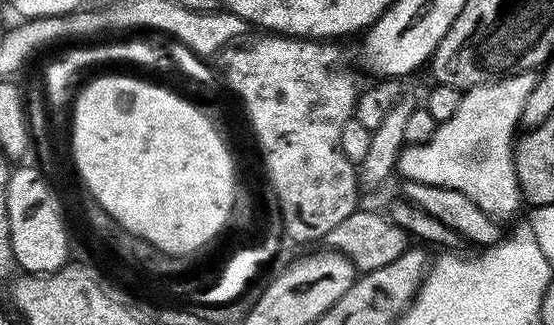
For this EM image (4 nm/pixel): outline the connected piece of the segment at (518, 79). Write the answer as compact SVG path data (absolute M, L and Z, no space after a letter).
M524 71L464 92L458 109L449 120L438 122L433 136L426 143L402 147L396 165L402 180L455 189L471 197L479 209L494 219L506 221L511 218L523 207L517 169L513 166L515 136L521 123L523 105L527 105L527 97L536 84L537 75Z

